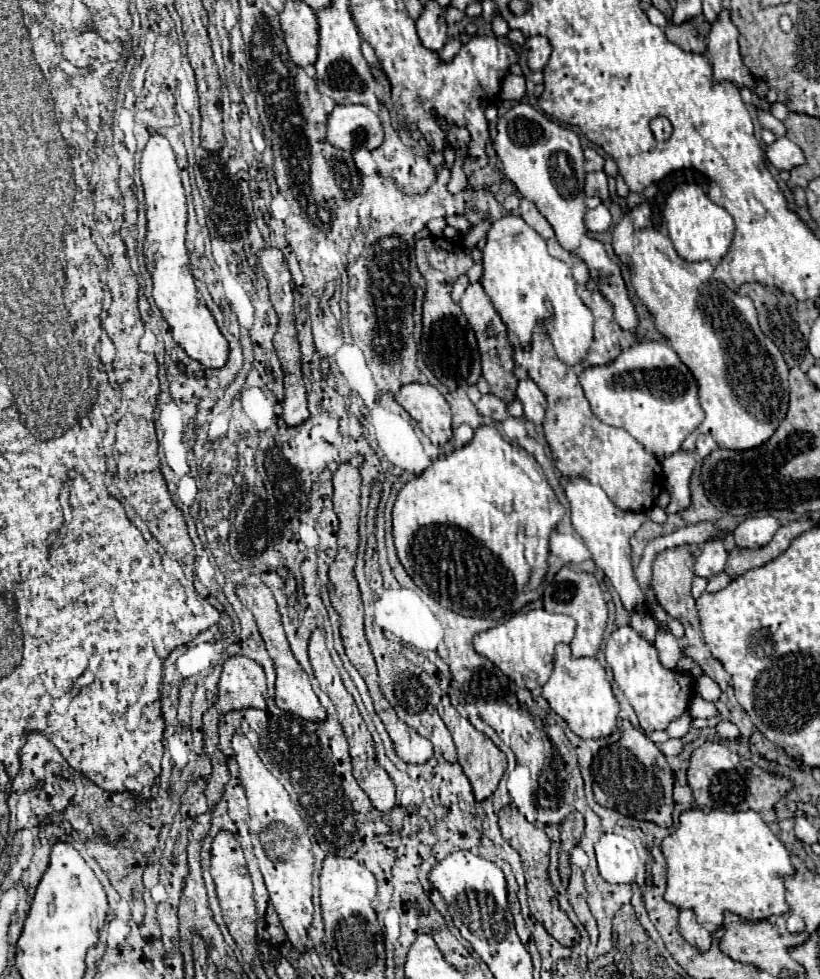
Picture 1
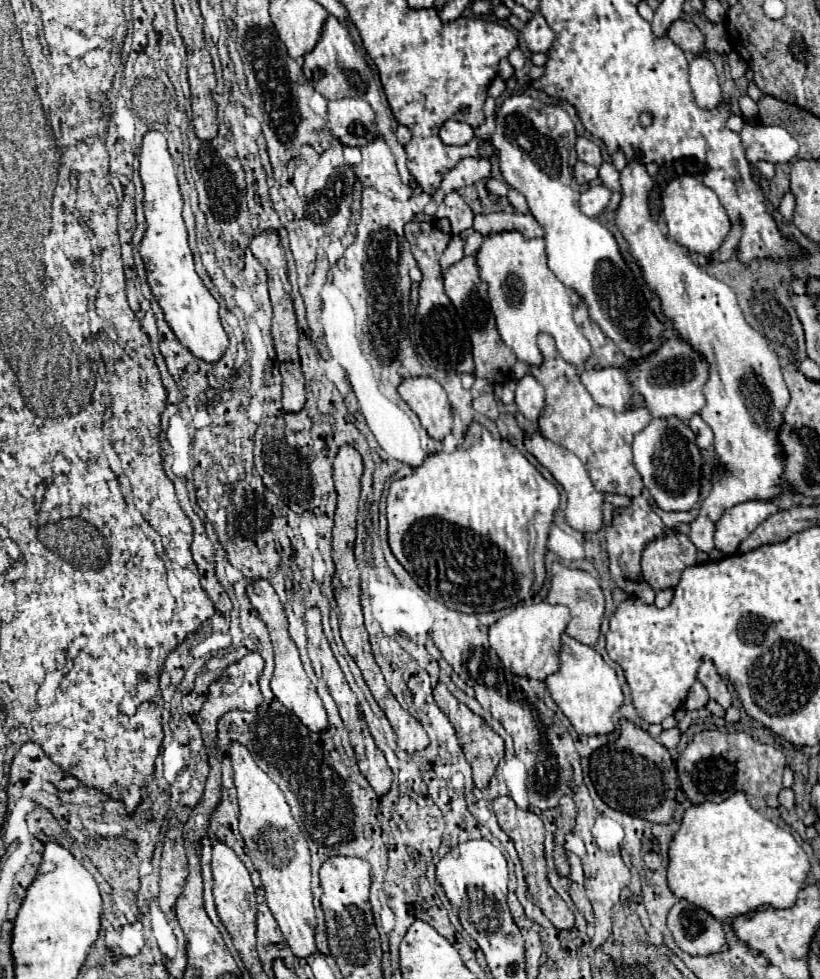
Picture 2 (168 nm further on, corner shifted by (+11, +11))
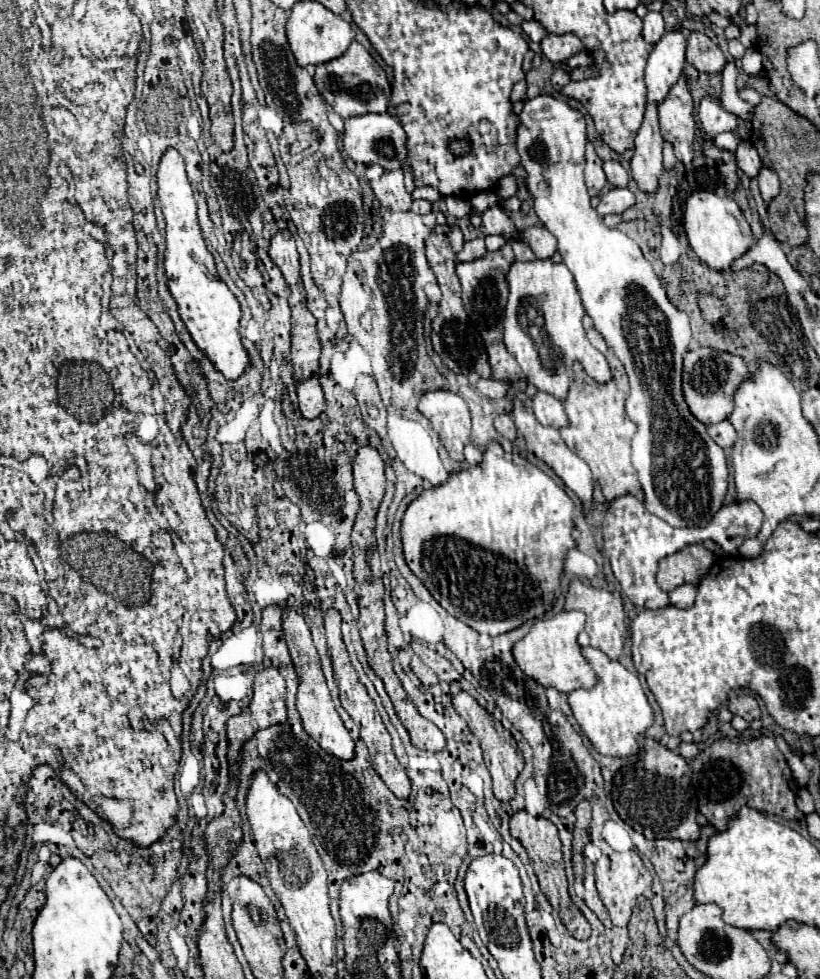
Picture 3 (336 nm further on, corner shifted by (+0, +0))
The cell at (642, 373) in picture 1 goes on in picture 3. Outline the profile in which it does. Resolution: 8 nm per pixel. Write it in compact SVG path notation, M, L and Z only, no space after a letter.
M698 347L686 353L684 357L684 375L682 375L682 387L684 387L684 397L686 403L700 419L704 425L720 423L724 421L732 409L734 409L734 393L738 387L752 377L746 361L738 355L726 353L726 351L716 351L710 347Z

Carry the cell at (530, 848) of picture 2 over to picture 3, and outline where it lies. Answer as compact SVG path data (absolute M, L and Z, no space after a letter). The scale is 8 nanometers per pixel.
M518 811L512 815L510 819L510 833L512 837L516 837L524 849L528 851L540 889L544 891L544 895L548 897L550 905L560 913L562 923L566 925L566 929L570 931L572 937L576 939L588 939L590 937L590 923L586 921L586 917L582 915L582 911L572 903L570 895L568 895L568 881L566 881L566 873L564 873L564 859L562 859L562 843L558 837L558 829L550 819L544 817L532 817L526 811Z

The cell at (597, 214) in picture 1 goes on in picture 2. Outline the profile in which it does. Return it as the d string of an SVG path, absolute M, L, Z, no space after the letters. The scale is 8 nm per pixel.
M593 186L593 188L589 188L587 192L581 194L581 202L579 202L581 212L585 216L593 218L593 216L601 214L607 208L609 198L611 198L611 190L609 188L605 188L605 186Z

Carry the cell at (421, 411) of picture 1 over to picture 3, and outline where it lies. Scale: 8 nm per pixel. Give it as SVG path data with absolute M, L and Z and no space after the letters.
M446 389L422 395L418 409L438 431L440 441L454 461L464 461L464 447L470 443L470 411L466 401Z

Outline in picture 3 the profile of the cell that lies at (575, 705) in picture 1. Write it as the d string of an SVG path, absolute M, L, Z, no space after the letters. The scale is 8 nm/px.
M584 647L584 657L592 663L598 683L594 689L576 689L568 695L568 703L572 707L572 713L576 721L582 727L582 733L592 741L594 749L600 755L612 755L612 757L630 757L640 751L638 737L652 727L654 723L654 709L650 707L640 681L634 673L630 673L624 665L610 659L604 651L594 647Z

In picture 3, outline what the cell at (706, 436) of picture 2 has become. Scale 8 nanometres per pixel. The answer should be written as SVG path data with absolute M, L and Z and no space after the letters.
M720 421L714 425L708 425L708 435L724 449L730 449L736 441L736 431L730 421Z

